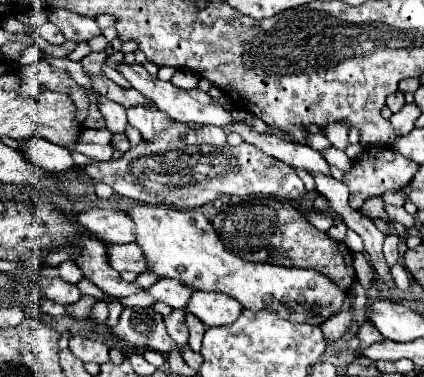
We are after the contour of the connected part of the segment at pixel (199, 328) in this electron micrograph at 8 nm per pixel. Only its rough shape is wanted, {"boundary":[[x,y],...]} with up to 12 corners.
{"boundary":[[189,312],[185,322],[189,328],[189,346],[201,350],[205,324]]}

